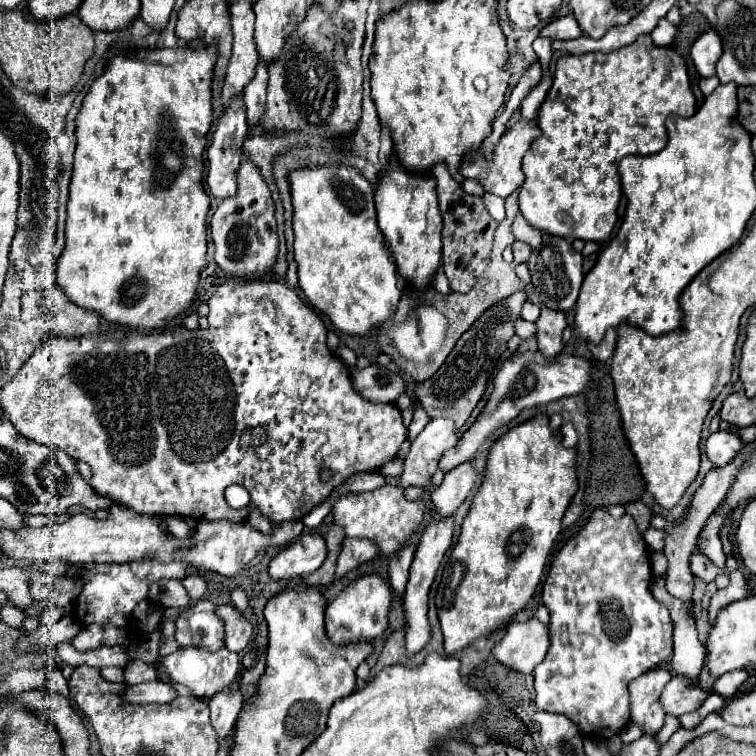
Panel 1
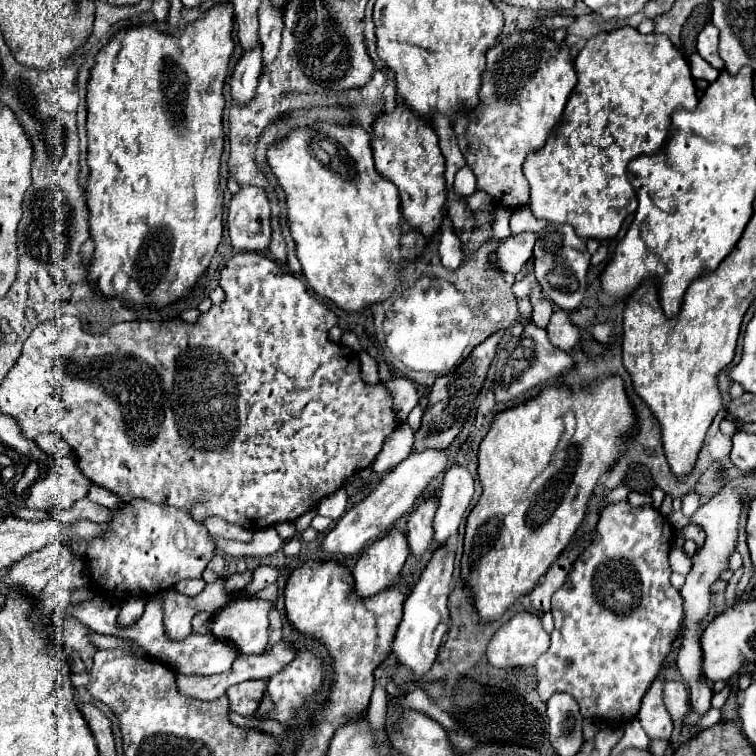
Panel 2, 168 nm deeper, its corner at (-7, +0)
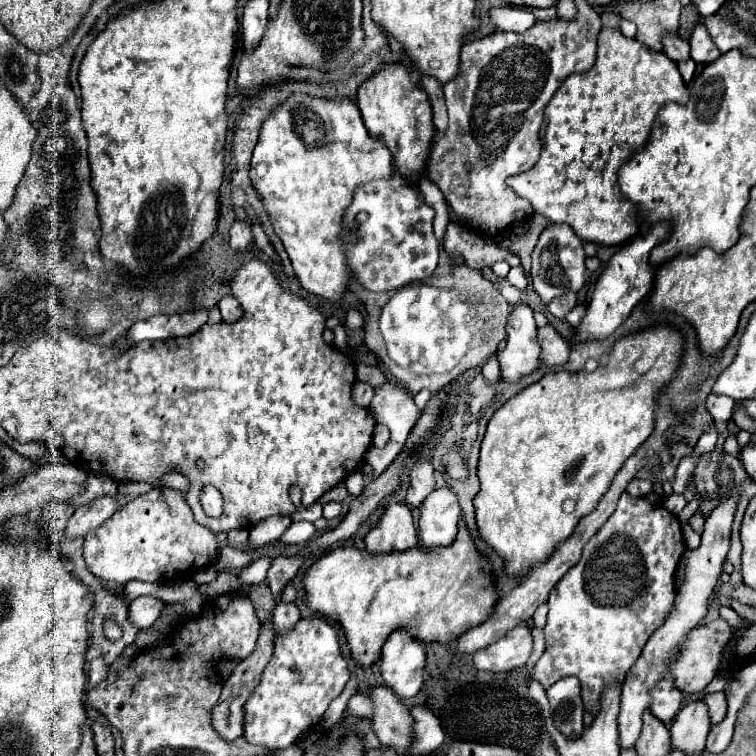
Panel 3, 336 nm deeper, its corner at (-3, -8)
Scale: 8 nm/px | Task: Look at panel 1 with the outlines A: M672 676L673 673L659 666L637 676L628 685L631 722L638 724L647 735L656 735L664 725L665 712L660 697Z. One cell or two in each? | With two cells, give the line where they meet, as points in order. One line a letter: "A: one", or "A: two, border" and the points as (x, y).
A: one

